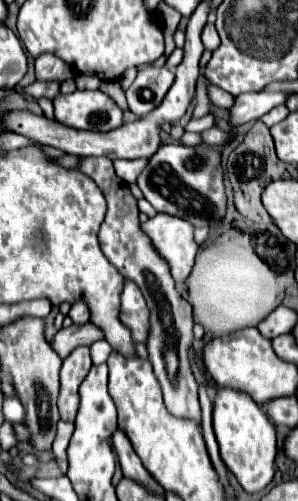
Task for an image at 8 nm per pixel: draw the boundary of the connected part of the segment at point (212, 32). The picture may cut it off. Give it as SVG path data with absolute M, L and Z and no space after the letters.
M209 20L209 22L205 24L205 28L203 28L203 32L201 32L201 40L203 40L205 50L211 50L211 52L221 44L221 40L219 40L219 34L217 34L217 30L215 30L213 20Z

